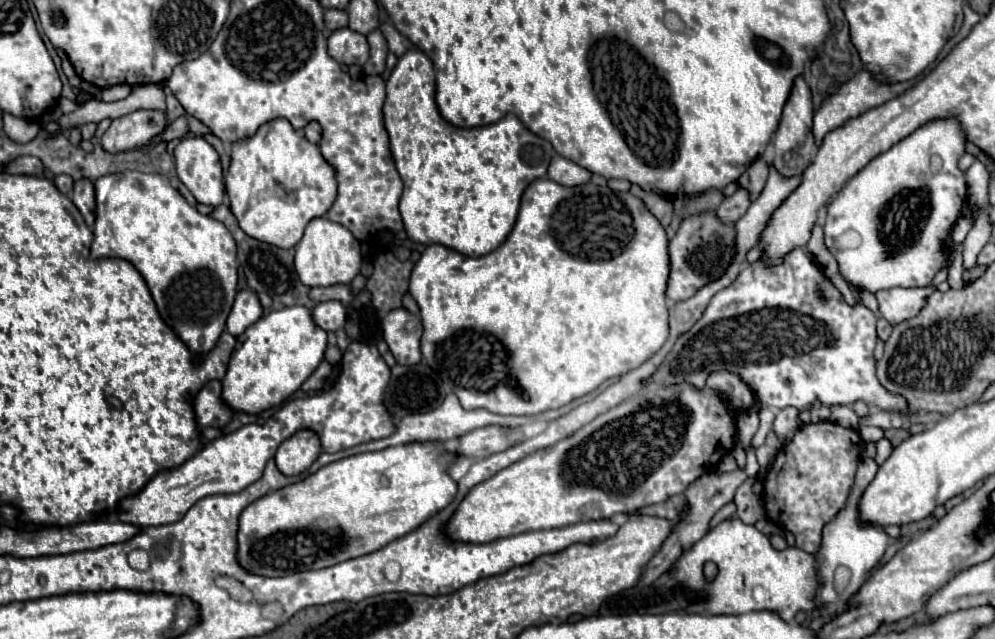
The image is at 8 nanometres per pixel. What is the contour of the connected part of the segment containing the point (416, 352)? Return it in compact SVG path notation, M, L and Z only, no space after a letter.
M396 308L390 310L382 320L384 340L402 366L414 366L420 362L420 332L408 334L404 328L410 318L412 314L406 308Z

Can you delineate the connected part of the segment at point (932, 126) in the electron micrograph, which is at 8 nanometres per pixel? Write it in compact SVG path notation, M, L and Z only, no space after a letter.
M956 118L930 120L914 130L910 136L896 142L890 150L870 160L868 166L864 166L854 178L850 178L850 182L846 182L842 190L830 200L824 224L824 242L838 260L840 274L846 282L852 284L856 292L860 292L860 288L876 294L878 290L888 290L896 286L928 286L936 272L944 266L946 238L966 198L966 178L964 172L958 168L958 160L966 152L966 142L966 132Z

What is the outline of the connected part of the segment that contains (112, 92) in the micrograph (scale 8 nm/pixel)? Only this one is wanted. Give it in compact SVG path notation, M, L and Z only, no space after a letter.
M120 84L120 86L110 86L110 88L104 88L102 90L102 100L104 102L116 102L116 100L122 100L130 94L130 88Z

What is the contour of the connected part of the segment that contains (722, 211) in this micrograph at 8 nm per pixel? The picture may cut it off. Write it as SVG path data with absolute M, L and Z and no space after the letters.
M738 188L732 196L724 198L724 202L718 206L716 214L726 222L726 224L734 224L750 206L750 192Z

